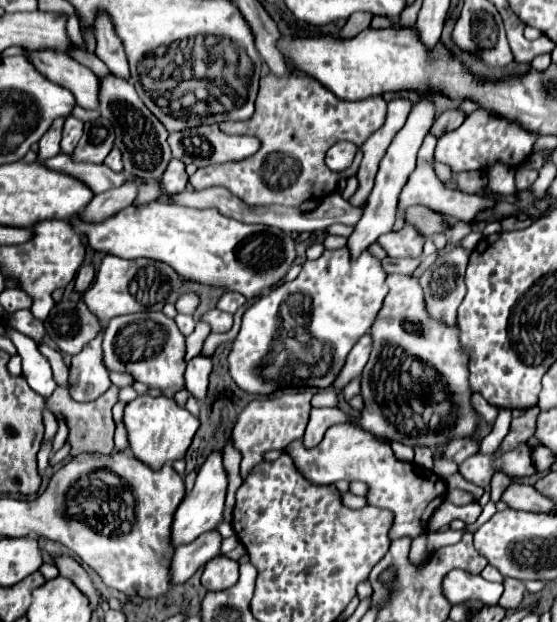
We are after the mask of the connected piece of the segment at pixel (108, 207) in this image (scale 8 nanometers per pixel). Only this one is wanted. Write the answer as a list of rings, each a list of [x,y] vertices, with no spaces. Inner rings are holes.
[[[127,179],[121,187],[109,189],[101,195],[95,195],[87,209],[83,211],[83,217],[89,221],[103,221],[109,215],[117,213],[119,209],[129,207],[137,197],[137,183],[135,179]]]

